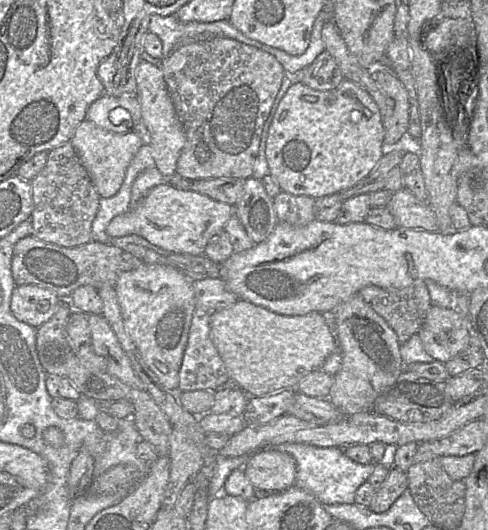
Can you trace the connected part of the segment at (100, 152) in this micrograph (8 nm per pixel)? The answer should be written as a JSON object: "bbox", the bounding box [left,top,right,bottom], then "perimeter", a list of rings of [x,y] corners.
{"bbox":[70,119,143,198],"perimeter":[[[86,119],[76,128],[70,142],[100,198],[112,197],[119,191],[129,164],[143,144],[135,130],[116,133],[103,129]]]}

